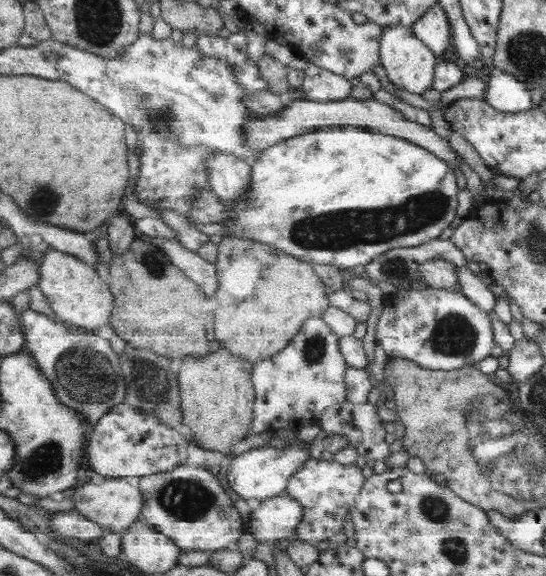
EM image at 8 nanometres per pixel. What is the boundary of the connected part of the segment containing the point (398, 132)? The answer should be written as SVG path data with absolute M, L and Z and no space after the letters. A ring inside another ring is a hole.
M351 98L327 102L317 102L307 99L286 101L281 112L277 112L273 116L267 116L267 118L259 117L259 120L255 122L247 122L244 132L246 146L250 146L251 150L262 150L262 148L266 149L282 140L302 135L309 131L319 131L335 127L343 128L345 126L391 135L392 137L415 143L417 146L423 147L431 154L434 154L439 160L444 160L452 169L456 168L455 156L461 159L449 147L449 143L445 139L441 139L441 137L433 133L431 126L425 127L411 123L403 119L403 116L390 106L377 102L373 98L364 101Z

